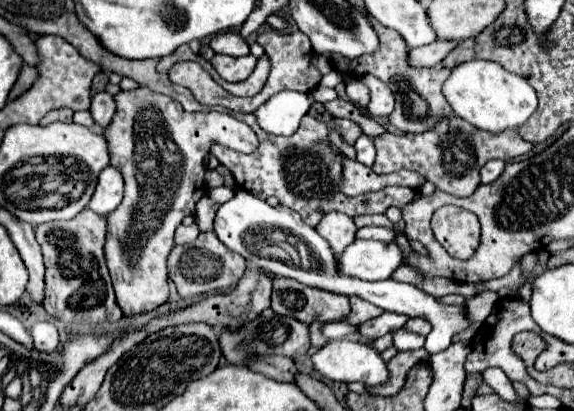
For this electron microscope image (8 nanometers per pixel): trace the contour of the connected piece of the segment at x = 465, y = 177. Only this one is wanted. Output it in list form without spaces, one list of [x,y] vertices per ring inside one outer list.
[[[457,115],[443,117],[433,129],[423,133],[405,133],[393,135],[383,133],[373,139],[377,149],[377,159],[373,165],[375,173],[393,173],[399,169],[419,171],[427,177],[427,181],[435,183],[437,189],[447,191],[455,197],[469,197],[479,185],[479,171],[481,167],[491,161],[499,159],[499,155],[511,155],[511,161],[531,151],[535,145],[523,141],[515,129],[507,129],[501,133],[489,133],[473,127],[471,123],[463,121]]]

